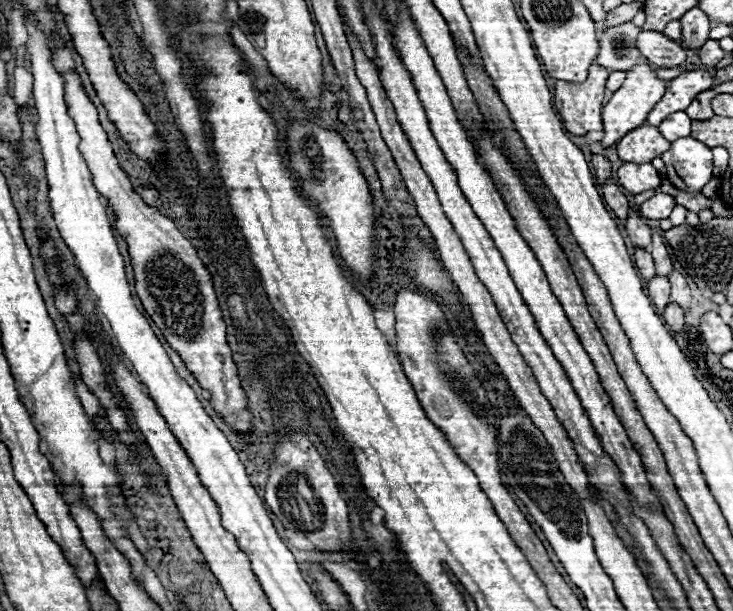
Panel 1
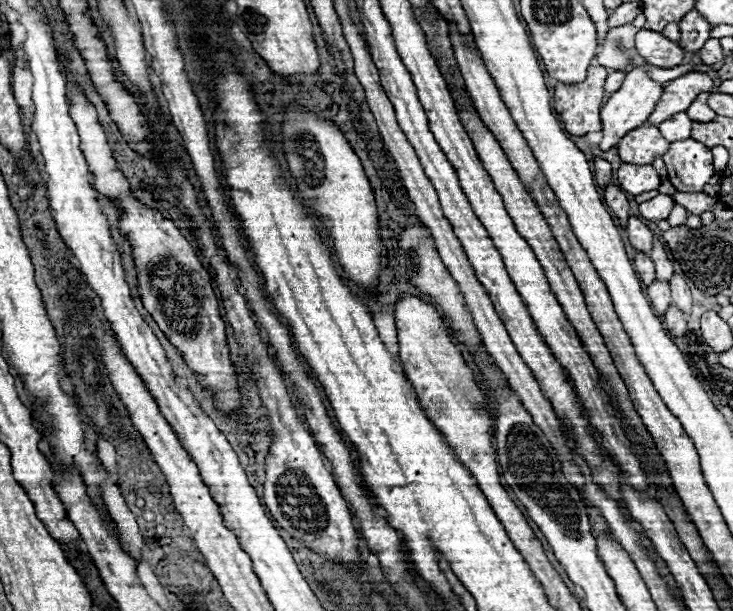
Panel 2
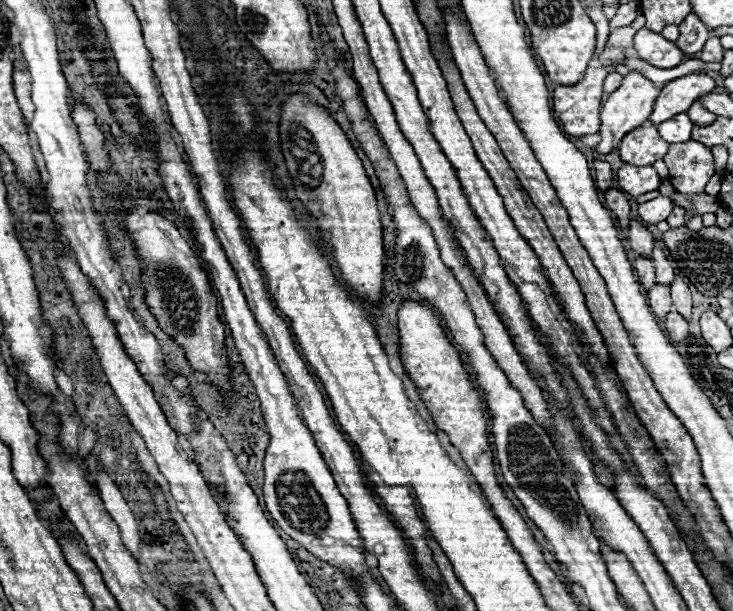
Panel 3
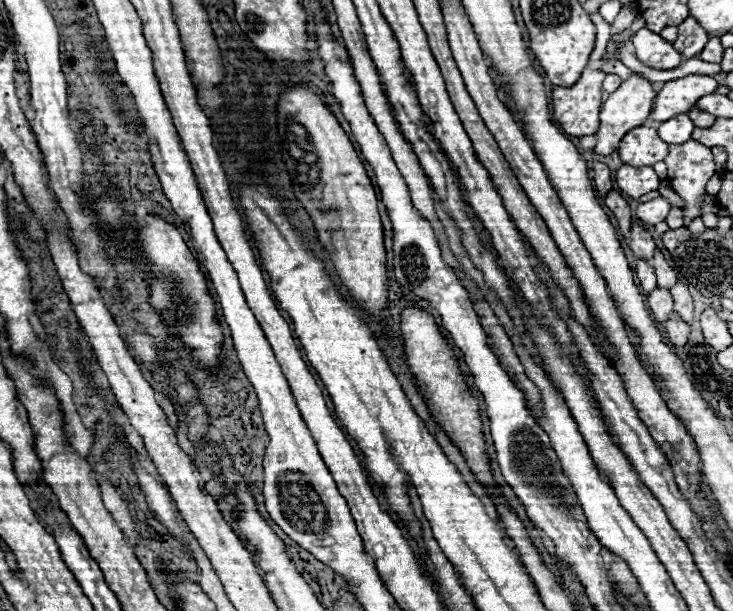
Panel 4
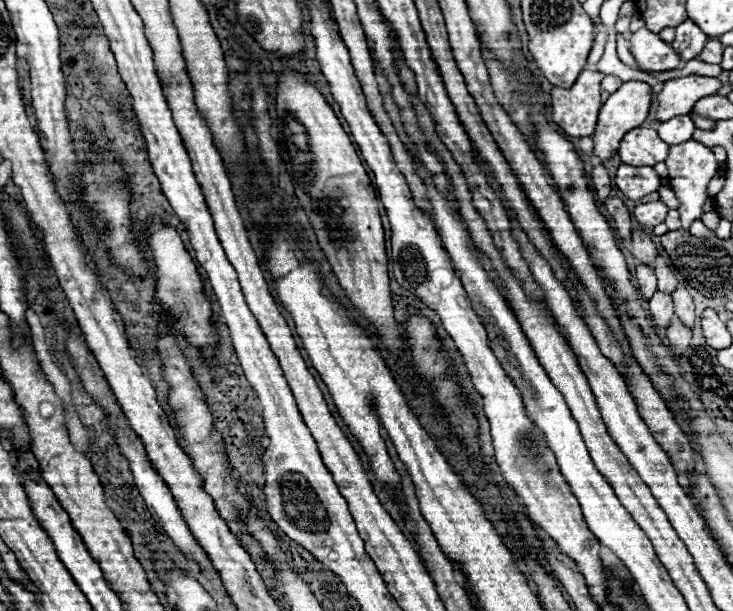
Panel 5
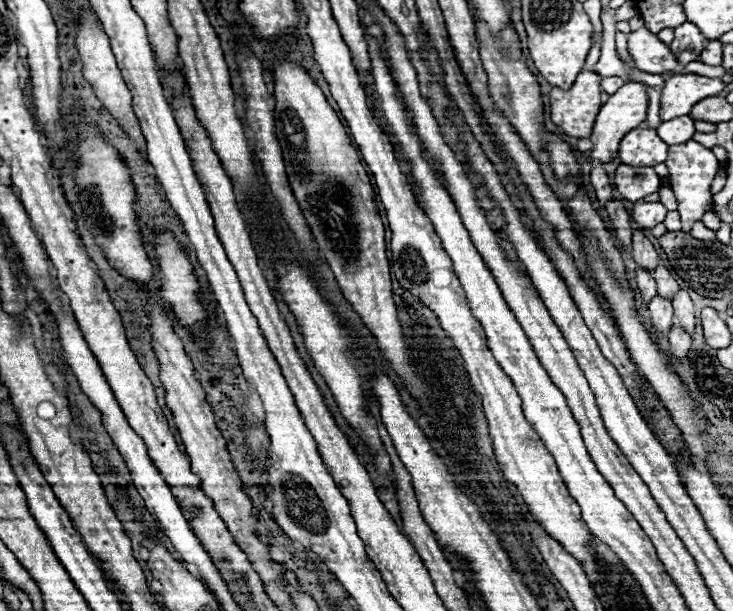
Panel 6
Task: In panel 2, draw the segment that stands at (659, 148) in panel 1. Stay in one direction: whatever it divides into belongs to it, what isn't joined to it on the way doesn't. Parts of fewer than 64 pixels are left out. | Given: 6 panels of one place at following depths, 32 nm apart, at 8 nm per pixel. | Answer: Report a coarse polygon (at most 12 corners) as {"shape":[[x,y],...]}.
{"shape":[[640,126],[620,140],[628,164],[652,164],[670,142],[656,126]]}

